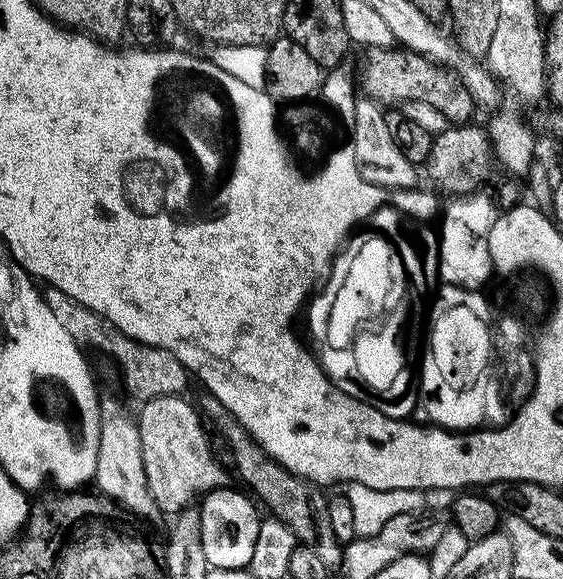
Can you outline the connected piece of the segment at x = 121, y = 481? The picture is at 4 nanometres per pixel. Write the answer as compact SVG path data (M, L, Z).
M104 395L100 399L99 417L101 418L101 442L97 450L97 470L94 479L98 491L110 500L114 500L116 504L122 504L136 517L156 515L155 499L147 488L145 466L141 458L138 423L132 415L130 418L122 402L115 396Z

